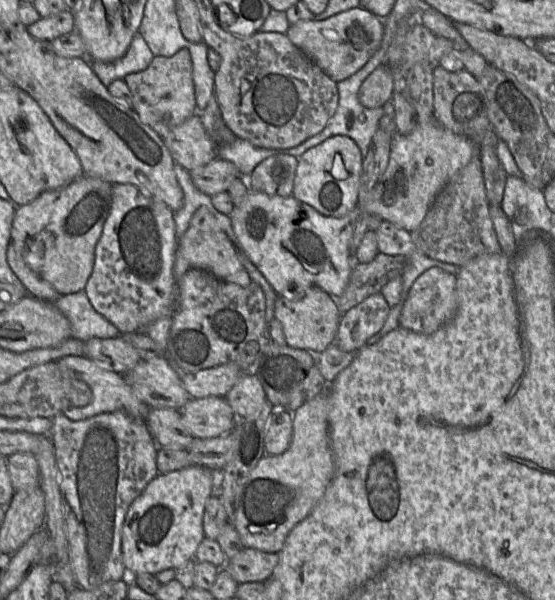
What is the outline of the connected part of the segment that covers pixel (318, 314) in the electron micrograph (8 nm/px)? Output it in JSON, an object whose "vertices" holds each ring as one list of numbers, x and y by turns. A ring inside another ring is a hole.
{"vertices":[[310,287,301,299,286,299,278,295,274,305,274,318,282,325,286,344,317,355,335,342,341,313,334,298,319,287]]}

